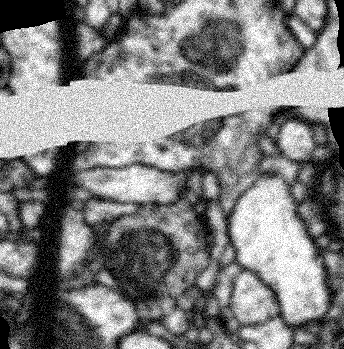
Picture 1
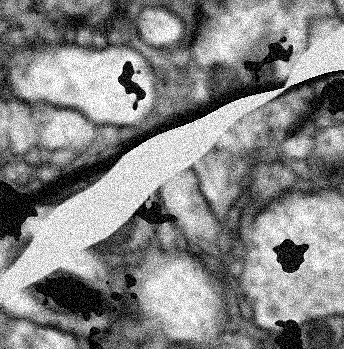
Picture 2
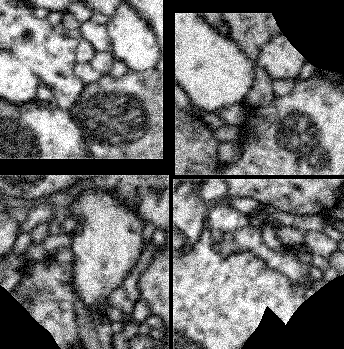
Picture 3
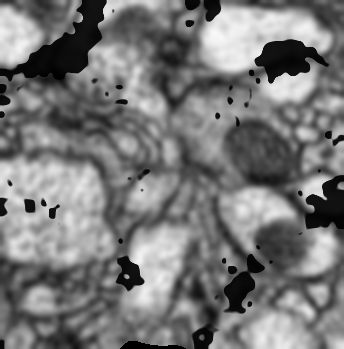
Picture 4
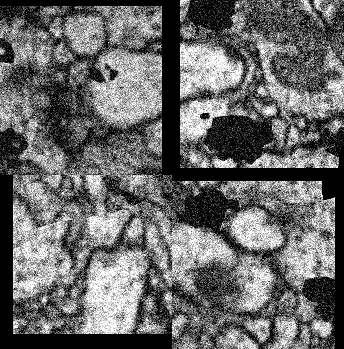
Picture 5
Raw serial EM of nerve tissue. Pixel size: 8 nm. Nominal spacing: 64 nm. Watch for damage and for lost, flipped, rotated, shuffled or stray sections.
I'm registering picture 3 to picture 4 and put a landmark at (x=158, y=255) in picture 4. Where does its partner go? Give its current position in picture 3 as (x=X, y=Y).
(x=106, y=253)

